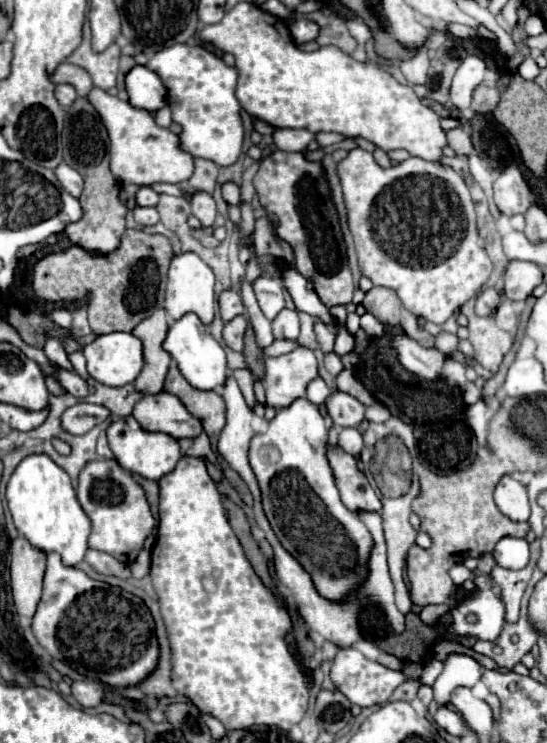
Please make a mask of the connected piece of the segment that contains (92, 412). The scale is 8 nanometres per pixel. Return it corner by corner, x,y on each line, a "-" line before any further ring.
81,402
65,410
65,414
61,416
61,424
71,434
85,434
93,426
105,422
109,416
111,416
111,410
107,410
105,406

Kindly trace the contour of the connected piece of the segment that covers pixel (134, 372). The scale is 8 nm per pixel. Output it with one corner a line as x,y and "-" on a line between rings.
113,332
113,334
97,336
91,344
87,344
83,348
83,354
87,358
89,376
111,388
131,384
139,376
139,370
143,368
143,346
141,346
139,338
135,338
133,334
127,334
127,332

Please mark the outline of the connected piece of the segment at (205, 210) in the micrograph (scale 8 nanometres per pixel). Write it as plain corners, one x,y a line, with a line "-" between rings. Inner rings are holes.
195,192
193,200
191,200
191,208
193,208
193,216
201,222
203,228
213,226
215,216
217,216
217,208
215,208
213,196
209,196
207,192

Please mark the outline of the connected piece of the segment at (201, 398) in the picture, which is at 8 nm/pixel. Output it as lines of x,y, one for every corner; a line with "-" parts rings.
173,364
169,368
167,380
165,380
165,392
177,396
183,406
203,424
203,430
207,432
211,444
217,442
223,426
225,426
225,402
215,392
201,392
193,390
187,380
181,376
179,368

